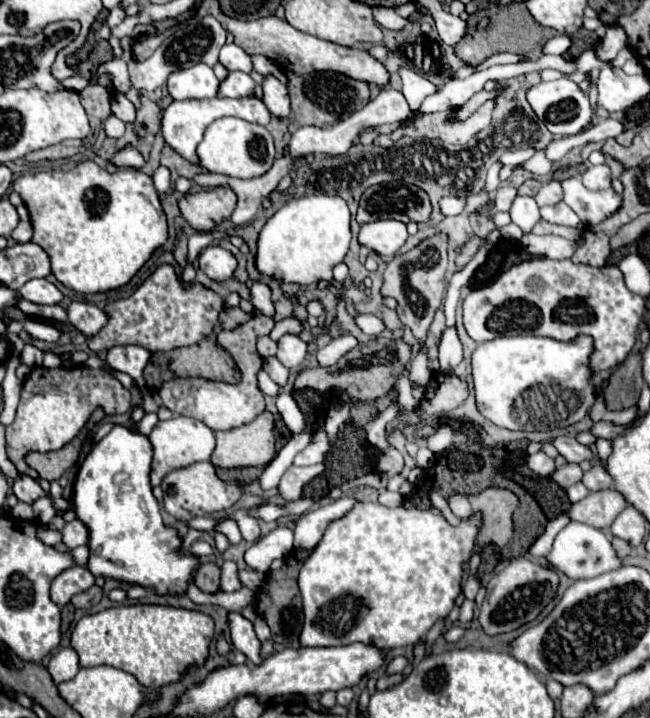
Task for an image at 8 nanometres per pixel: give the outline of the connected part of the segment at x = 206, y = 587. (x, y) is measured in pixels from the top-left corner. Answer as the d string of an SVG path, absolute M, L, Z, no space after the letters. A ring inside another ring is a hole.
M203 563L195 571L195 585L203 593L217 593L219 589L219 567L215 563Z

